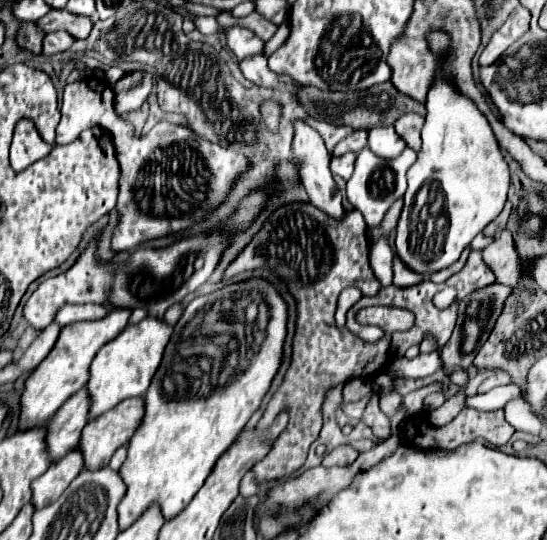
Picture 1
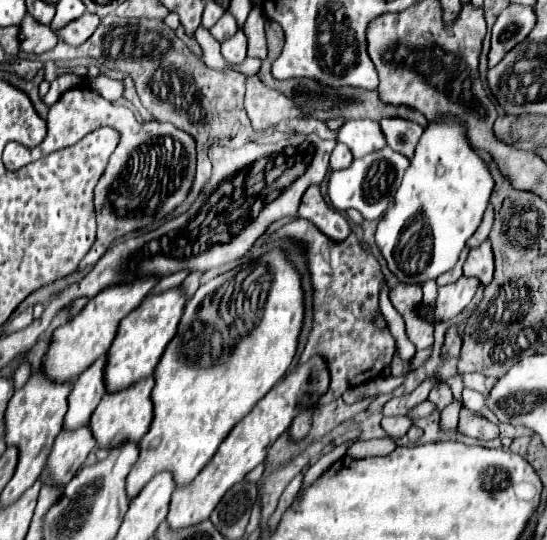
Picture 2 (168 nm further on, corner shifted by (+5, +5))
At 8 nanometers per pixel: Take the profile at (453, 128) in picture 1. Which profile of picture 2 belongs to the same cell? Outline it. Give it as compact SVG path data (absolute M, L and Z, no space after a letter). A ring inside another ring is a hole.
M443 118L437 124L429 124L395 194L393 206L377 224L377 246L397 280L423 284L449 272L465 248L465 242L477 230L491 190L493 178L487 164L469 146L461 122Z

